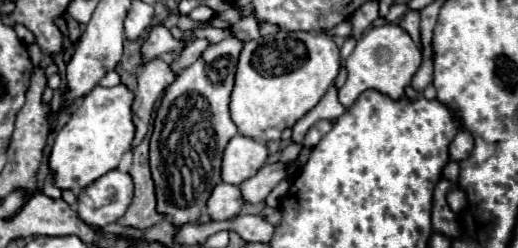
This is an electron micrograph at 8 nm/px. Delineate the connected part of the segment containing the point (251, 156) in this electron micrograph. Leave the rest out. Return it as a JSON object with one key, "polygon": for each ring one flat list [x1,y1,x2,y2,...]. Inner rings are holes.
{"polygon":[[235,135,223,151,221,179,231,185,241,185,263,167,267,155,267,145,243,135]]}

